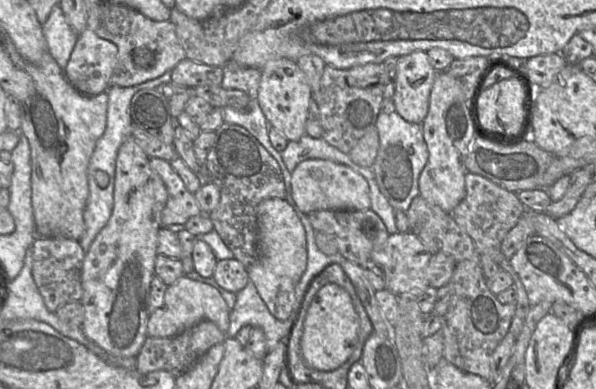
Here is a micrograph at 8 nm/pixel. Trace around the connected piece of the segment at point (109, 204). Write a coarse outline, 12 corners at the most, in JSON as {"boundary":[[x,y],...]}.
{"boundary":[[171,71],[110,86],[106,129],[87,167],[89,195],[79,244],[86,253],[114,203],[117,153],[132,135],[136,92],[171,82]]}

